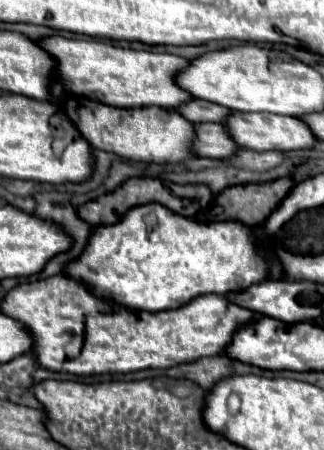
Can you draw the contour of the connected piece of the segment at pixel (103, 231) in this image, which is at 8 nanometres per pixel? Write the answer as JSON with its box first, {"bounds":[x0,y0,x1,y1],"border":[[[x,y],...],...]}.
{"bounds":[62,203,266,311],"border":[[[150,203],[130,209],[114,225],[94,227],[82,255],[66,263],[62,273],[90,287],[92,295],[104,301],[112,301],[120,307],[164,311],[182,307],[198,295],[208,295],[204,291],[218,291],[222,295],[230,291],[244,291],[246,287],[260,283],[266,277],[266,263],[254,245],[252,233],[246,231],[246,227],[240,223],[198,223],[158,203]]]}

